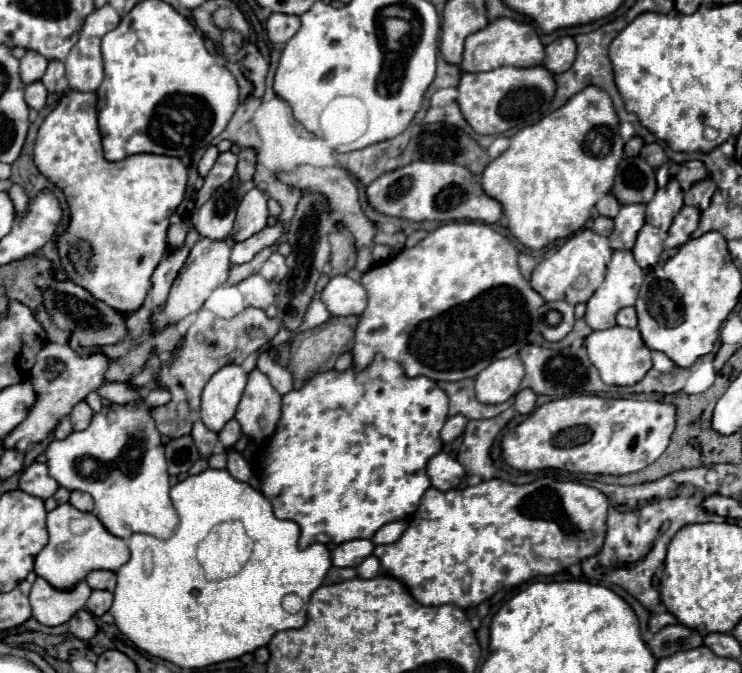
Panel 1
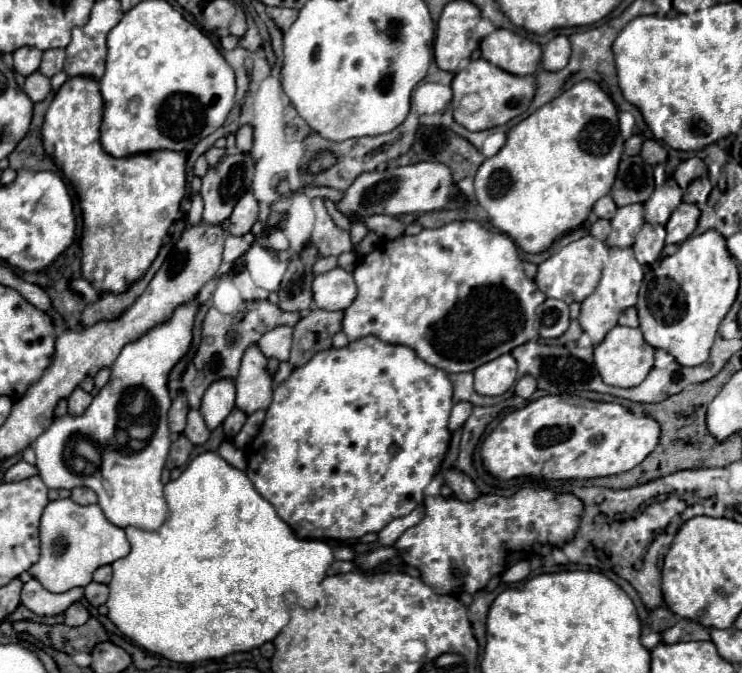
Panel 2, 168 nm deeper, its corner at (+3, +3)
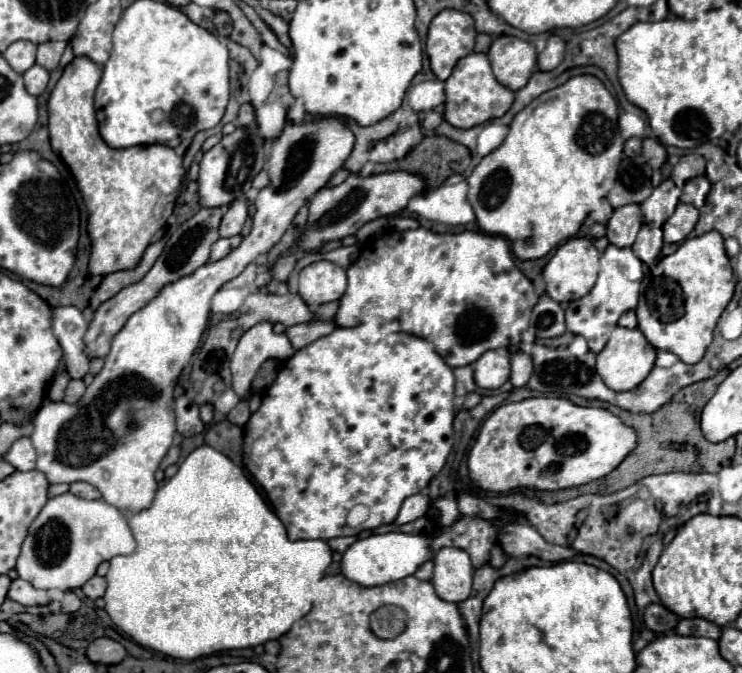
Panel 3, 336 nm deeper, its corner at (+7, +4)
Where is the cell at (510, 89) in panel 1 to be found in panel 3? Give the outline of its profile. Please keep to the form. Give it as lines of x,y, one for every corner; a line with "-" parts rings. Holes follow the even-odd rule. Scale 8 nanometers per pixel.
471,53
465,59
459,59
451,77
445,81
445,93
445,121
461,129
471,129
491,119
503,117
515,99
515,91
511,91
495,79
485,53

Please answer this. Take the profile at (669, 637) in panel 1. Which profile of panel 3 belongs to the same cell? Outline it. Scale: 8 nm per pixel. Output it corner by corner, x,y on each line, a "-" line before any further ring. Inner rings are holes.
681,619
675,627
677,635
693,635
693,637
709,637
719,639
721,629
715,623
709,623
705,619

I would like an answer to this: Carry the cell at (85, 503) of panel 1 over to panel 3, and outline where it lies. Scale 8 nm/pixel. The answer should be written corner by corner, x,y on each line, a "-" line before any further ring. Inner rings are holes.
79,481
79,483
71,483
71,489
69,489
73,495
77,495
77,497
81,497
81,499
101,499
101,493
93,487
93,485
89,485
89,483
83,483
83,481

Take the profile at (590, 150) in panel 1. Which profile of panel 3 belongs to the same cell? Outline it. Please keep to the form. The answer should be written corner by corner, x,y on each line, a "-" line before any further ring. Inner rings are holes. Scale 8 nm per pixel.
593,75
571,77
567,83
533,99
515,115
505,141
483,157
467,179
467,199
473,205
479,227
489,235
509,239
517,259
545,257
561,241
573,237
593,205
609,193
613,179
617,179
625,143
617,127
617,115
615,99

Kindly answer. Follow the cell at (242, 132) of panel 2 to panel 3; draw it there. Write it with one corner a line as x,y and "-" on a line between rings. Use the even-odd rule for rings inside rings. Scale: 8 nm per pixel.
249,103
241,105
239,109
239,117
237,117
237,127
247,127
255,121
255,113
253,113
253,107

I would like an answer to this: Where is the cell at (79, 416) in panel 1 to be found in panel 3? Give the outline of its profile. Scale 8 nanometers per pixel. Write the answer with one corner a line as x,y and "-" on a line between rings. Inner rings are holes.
71,379
69,381
69,387
67,387
67,391
65,391
65,403
69,403
69,405
75,405
81,397
85,395
85,385
83,385
83,381
77,381
77,379

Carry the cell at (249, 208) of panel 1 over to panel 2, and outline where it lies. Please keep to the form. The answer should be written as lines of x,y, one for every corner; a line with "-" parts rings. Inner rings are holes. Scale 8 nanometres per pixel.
249,190
235,206
233,214
229,216
229,226
227,232
233,236
243,236
251,230
251,226
257,220
257,200
253,196
253,192

